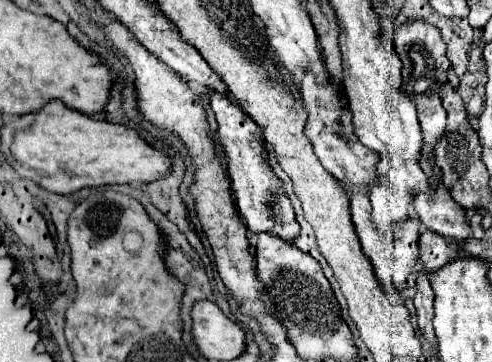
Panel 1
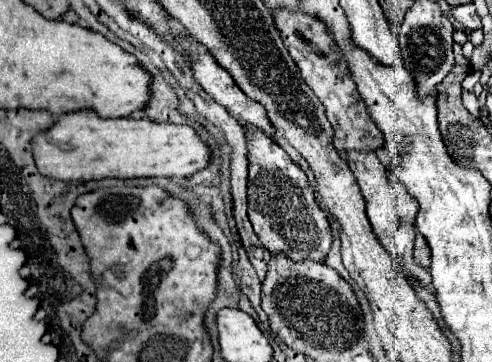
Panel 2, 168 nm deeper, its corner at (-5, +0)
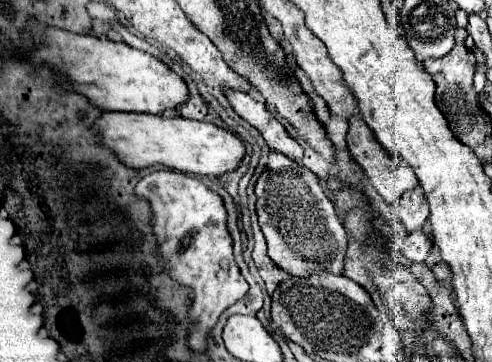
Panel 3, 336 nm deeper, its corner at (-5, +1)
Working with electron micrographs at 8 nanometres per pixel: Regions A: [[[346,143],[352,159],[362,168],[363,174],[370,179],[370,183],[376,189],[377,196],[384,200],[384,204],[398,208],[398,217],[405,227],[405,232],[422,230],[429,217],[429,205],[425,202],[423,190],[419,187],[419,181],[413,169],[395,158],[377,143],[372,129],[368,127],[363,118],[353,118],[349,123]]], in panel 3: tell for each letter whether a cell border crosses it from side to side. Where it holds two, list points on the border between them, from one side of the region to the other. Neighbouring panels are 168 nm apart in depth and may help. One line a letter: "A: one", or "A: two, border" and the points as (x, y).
A: two, border (418, 186), (409, 189), (401, 197), (397, 204), (398, 207)

